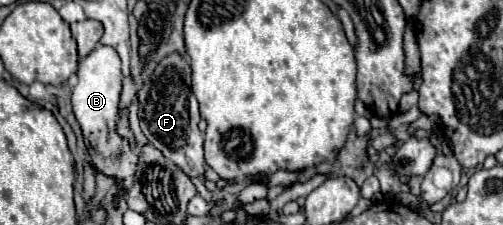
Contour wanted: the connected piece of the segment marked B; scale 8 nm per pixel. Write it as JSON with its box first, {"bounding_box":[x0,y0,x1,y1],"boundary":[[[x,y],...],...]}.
{"bounding_box":[72,43,138,189],"boundary":[[[98,43],[90,55],[80,59],[76,75],[78,75],[78,85],[72,89],[72,109],[82,131],[86,131],[90,145],[94,147],[94,153],[92,153],[94,167],[106,175],[114,175],[122,179],[120,187],[128,189],[134,183],[134,167],[138,157],[136,153],[132,153],[128,143],[120,139],[116,133],[118,101],[122,91],[120,57],[116,55],[116,51],[112,51],[112,47]]]}

